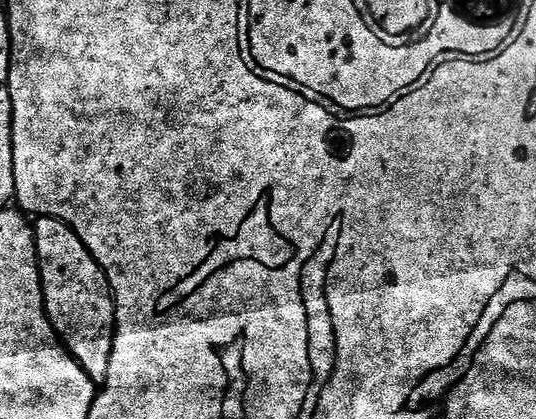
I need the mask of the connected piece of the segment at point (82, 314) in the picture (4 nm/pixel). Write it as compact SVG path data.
M40 216L33 225L46 316L62 347L86 371L88 378L95 382L105 381L114 345L114 294L108 278L84 242L80 242L73 228L65 222Z

